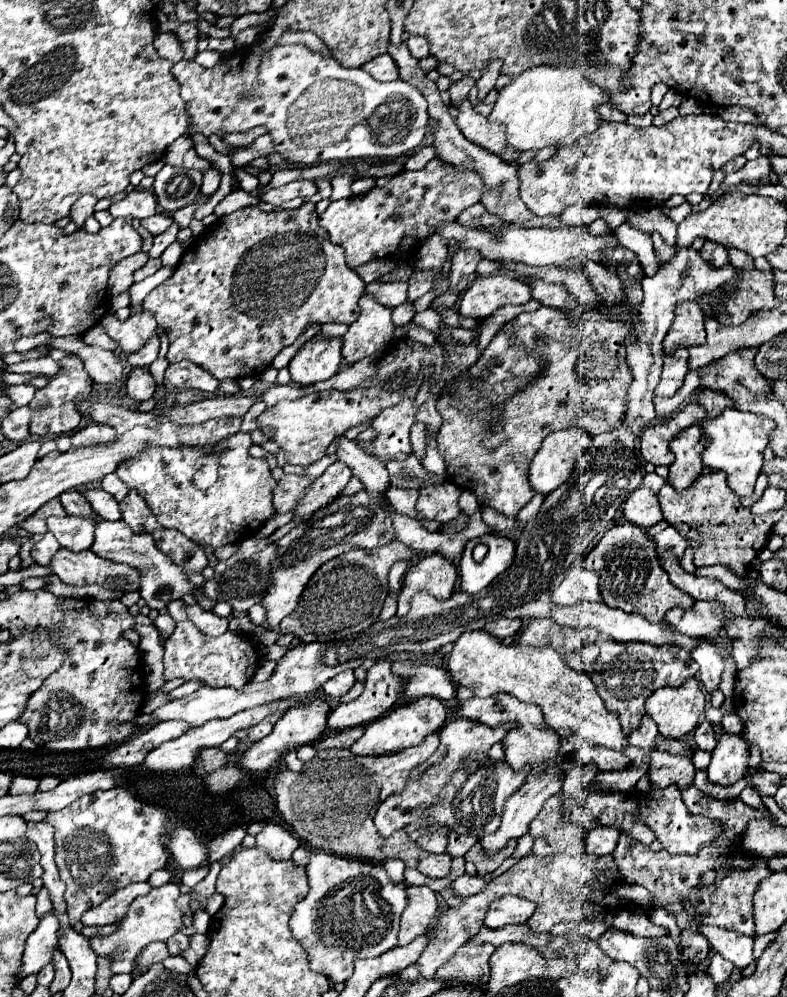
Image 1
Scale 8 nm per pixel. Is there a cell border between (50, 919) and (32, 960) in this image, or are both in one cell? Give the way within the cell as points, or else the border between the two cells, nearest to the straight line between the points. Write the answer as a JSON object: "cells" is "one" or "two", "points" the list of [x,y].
{"cells":"one","points":[[43,943]]}

